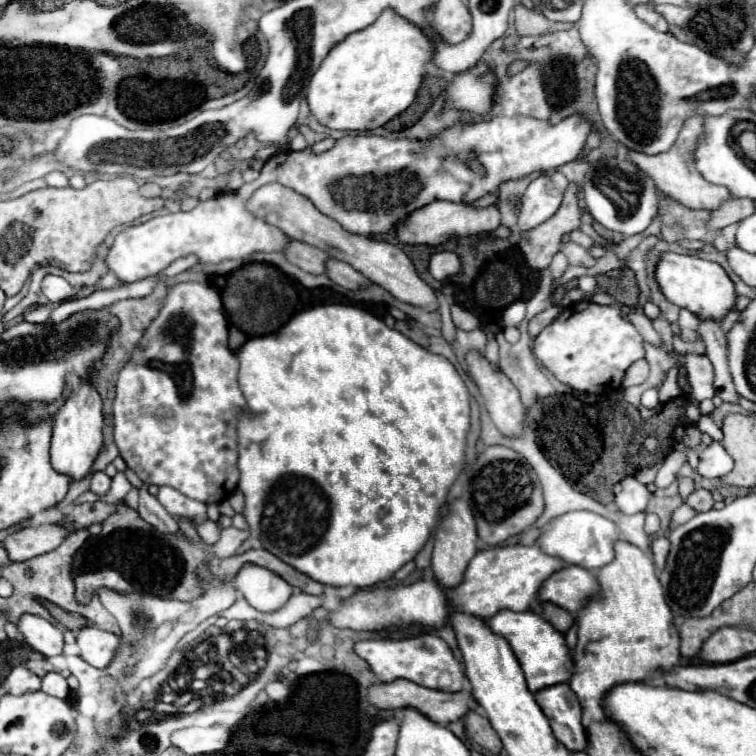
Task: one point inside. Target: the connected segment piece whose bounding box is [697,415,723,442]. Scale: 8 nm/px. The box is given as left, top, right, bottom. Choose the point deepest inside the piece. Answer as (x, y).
(706, 425)

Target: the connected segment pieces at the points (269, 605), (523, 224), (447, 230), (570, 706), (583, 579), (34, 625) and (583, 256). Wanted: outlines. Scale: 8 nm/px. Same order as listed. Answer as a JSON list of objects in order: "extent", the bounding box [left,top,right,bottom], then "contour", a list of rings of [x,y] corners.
[{"extent":[232,563,292,613],"contour":[[[244,563],[236,573],[232,585],[254,609],[266,613],[280,609],[292,595],[292,587],[280,575],[254,563]]]},{"extent":[518,171,568,231],"contour":[[[558,171],[532,181],[522,197],[522,209],[518,219],[520,231],[534,229],[546,219],[550,219],[558,211],[566,187],[568,179]]]},{"extent":[394,201,500,245],"contour":[[[432,201],[416,211],[412,211],[406,219],[398,221],[394,231],[396,237],[402,243],[412,243],[412,245],[440,245],[452,237],[458,235],[474,235],[474,233],[484,233],[484,231],[494,231],[500,225],[500,211],[492,205],[486,209],[472,209],[464,203],[452,203],[452,201]]]},{"extent":[534,683,586,751],"contour":[[[568,683],[552,685],[552,689],[540,689],[534,693],[542,713],[550,719],[554,737],[568,751],[582,751],[586,747],[586,733],[582,731],[582,709],[570,691]]]},{"extent":[538,567,598,613],"contour":[[[564,567],[554,571],[538,589],[540,601],[550,601],[570,613],[576,613],[590,595],[598,591],[594,575],[584,567]]]},{"extent":[16,613,64,657],"contour":[[[24,613],[18,619],[16,627],[24,635],[26,643],[34,651],[42,653],[44,657],[54,657],[54,655],[60,655],[62,653],[62,645],[64,645],[62,629],[58,629],[54,623],[42,619],[38,615]]]},{"extent":[560,241,594,267],"contour":[[[566,241],[566,243],[562,243],[560,251],[568,257],[570,265],[584,265],[584,267],[592,267],[594,265],[594,257],[584,247],[580,247],[578,243]]]}]

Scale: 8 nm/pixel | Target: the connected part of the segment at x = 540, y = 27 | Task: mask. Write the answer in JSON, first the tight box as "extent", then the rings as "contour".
{"extent":[514,1,574,35],"contour":[[[516,1],[514,7],[514,15],[516,15],[516,31],[520,35],[544,35],[546,31],[552,29],[570,29],[574,25],[562,25],[562,23],[550,23],[544,15],[540,15],[534,9],[528,9],[526,5],[522,5],[522,1]]]}

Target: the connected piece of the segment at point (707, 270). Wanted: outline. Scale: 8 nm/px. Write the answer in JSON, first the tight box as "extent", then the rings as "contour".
{"extent":[654,251,736,319],"contour":[[[668,251],[660,255],[654,275],[660,291],[670,303],[684,307],[696,315],[706,315],[706,319],[722,319],[734,307],[736,301],[734,283],[718,263],[700,259],[696,255],[682,255]]]}

